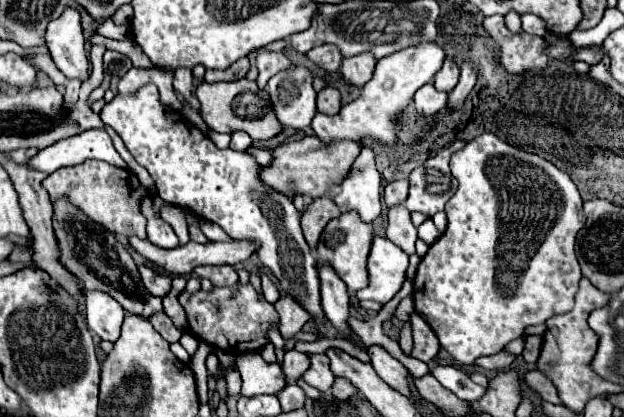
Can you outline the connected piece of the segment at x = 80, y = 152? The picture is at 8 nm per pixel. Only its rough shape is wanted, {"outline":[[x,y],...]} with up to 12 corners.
{"outline":[[106,129],[40,149],[26,165],[42,173],[102,159],[126,167]]}

